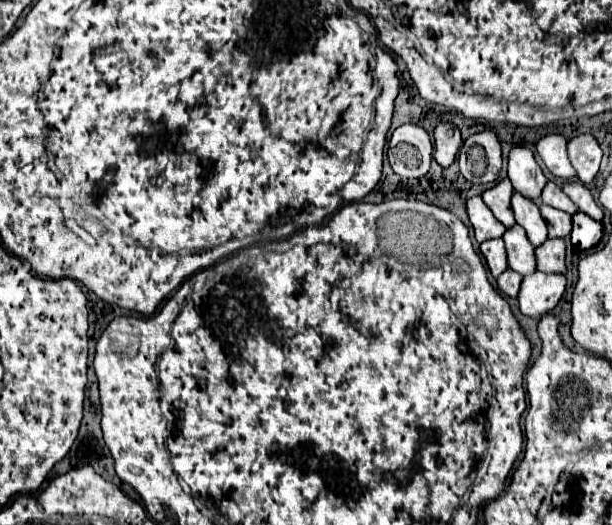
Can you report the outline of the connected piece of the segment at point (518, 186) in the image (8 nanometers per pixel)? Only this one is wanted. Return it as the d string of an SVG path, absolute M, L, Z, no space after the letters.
M513 147L509 153L509 167L507 167L509 179L517 193L523 197L535 201L539 199L547 177L543 175L539 163L535 161L535 155L527 147Z

